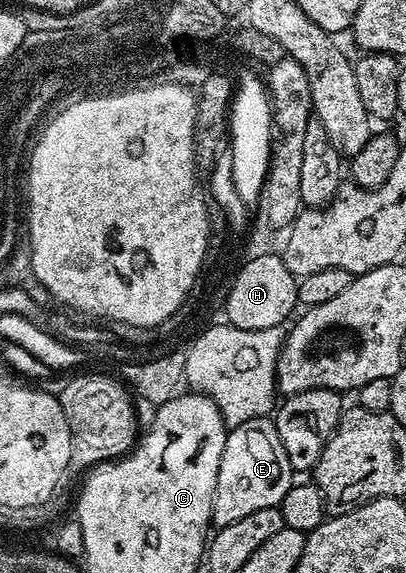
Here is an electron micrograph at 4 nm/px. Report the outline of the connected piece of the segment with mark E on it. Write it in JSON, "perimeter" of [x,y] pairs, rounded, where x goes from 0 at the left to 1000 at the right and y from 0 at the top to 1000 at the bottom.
{"perimeter":[[[667,726],[628,728],[594,742],[569,743],[562,750],[557,780],[547,787],[547,808],[537,808],[537,843],[522,887],[522,916],[532,923],[557,920],[567,913],[586,913],[586,906],[645,892],[645,885],[682,885],[704,864],[709,852],[724,845],[724,822],[714,815],[714,801],[704,801],[704,780],[695,766],[685,766],[685,745]]]}

